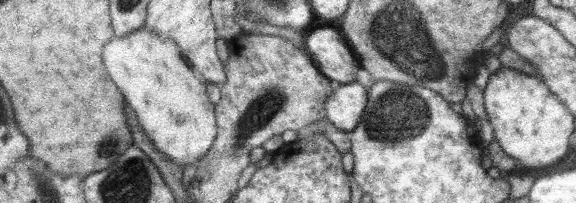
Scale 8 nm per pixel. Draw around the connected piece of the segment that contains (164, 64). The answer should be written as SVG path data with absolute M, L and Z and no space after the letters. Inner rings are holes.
M145 26L127 33L125 37L115 37L103 45L103 63L109 77L125 95L127 103L135 109L139 123L147 131L153 145L182 168L195 163L208 152L217 135L214 103L209 99L206 84L188 61L183 59L177 45L165 36L151 32Z

